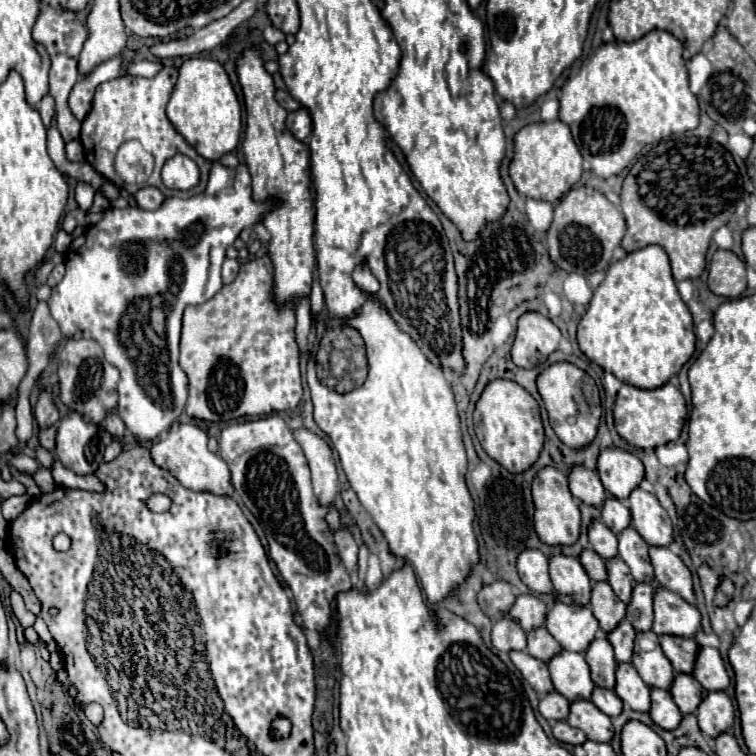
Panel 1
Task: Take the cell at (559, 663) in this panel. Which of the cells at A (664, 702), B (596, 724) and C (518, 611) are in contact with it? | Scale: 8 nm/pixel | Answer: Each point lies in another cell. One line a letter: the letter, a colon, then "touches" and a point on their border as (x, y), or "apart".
A: apart
B: touches (580, 700)
C: apart

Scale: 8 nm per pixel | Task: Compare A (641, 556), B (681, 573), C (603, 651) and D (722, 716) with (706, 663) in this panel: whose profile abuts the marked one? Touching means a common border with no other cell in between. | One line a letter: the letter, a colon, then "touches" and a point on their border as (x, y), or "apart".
A: apart
B: apart
C: apart
D: touches (716, 691)

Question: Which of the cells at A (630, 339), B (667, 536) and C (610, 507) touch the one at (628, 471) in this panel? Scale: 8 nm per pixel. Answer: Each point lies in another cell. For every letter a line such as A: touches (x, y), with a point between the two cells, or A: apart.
A: apart
B: touches (630, 493)
C: touches (616, 498)

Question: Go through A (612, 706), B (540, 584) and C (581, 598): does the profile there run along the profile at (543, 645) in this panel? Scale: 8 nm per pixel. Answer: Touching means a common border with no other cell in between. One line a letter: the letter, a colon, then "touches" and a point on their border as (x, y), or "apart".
A: apart
B: apart
C: apart

